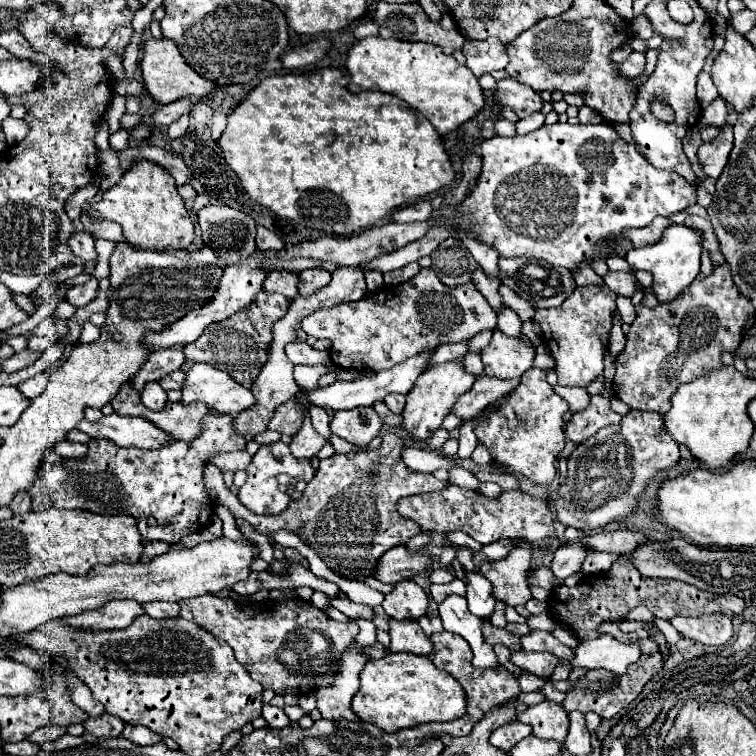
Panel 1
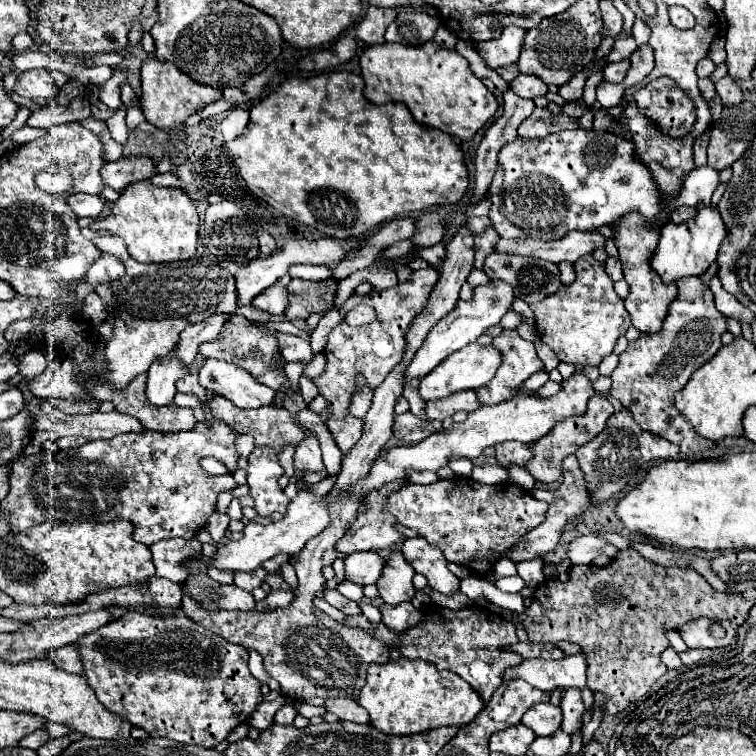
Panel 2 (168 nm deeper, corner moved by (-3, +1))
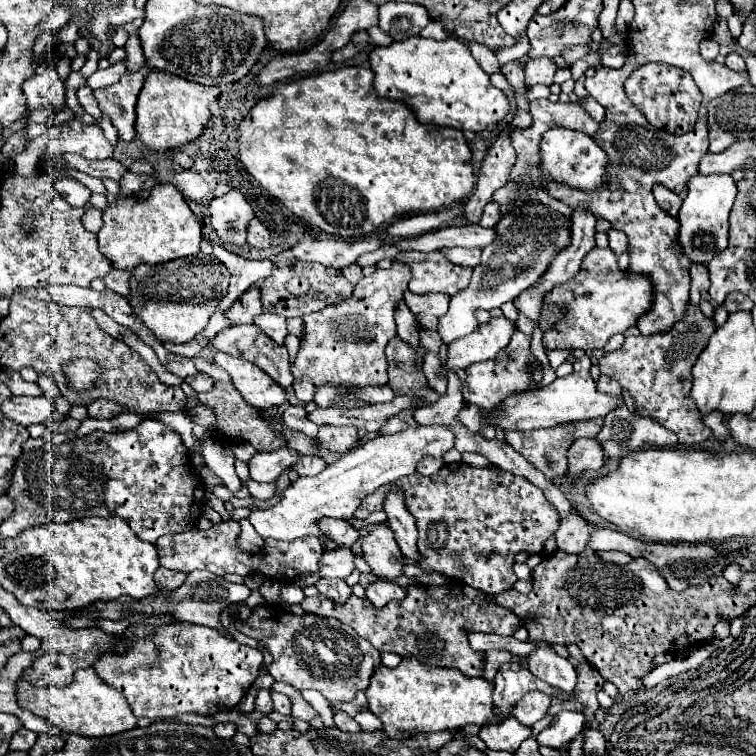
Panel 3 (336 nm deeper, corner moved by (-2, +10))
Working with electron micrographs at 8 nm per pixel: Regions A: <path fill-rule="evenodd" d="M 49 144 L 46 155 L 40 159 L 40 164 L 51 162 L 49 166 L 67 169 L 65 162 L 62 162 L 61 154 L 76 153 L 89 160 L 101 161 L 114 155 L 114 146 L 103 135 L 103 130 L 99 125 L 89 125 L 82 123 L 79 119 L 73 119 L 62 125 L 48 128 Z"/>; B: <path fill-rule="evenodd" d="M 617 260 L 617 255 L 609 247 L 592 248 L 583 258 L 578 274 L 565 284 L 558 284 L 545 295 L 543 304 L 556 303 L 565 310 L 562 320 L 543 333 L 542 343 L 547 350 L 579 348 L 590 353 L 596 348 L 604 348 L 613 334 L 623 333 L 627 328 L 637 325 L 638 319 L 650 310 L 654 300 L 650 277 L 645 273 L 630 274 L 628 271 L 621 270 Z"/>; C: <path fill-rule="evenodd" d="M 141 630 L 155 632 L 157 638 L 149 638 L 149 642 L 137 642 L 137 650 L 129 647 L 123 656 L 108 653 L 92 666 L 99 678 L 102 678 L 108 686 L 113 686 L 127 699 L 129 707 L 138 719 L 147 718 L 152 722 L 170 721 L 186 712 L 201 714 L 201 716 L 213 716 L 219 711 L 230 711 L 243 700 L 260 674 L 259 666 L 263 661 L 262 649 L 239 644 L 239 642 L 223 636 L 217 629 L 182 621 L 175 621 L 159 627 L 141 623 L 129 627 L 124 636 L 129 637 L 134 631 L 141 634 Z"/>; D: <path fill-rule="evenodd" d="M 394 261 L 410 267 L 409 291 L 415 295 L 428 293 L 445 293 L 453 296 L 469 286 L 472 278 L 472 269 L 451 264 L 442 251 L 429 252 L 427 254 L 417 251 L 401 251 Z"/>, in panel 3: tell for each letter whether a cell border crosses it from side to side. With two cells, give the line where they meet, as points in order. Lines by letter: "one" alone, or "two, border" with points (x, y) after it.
A: one
B: one
C: one
D: one

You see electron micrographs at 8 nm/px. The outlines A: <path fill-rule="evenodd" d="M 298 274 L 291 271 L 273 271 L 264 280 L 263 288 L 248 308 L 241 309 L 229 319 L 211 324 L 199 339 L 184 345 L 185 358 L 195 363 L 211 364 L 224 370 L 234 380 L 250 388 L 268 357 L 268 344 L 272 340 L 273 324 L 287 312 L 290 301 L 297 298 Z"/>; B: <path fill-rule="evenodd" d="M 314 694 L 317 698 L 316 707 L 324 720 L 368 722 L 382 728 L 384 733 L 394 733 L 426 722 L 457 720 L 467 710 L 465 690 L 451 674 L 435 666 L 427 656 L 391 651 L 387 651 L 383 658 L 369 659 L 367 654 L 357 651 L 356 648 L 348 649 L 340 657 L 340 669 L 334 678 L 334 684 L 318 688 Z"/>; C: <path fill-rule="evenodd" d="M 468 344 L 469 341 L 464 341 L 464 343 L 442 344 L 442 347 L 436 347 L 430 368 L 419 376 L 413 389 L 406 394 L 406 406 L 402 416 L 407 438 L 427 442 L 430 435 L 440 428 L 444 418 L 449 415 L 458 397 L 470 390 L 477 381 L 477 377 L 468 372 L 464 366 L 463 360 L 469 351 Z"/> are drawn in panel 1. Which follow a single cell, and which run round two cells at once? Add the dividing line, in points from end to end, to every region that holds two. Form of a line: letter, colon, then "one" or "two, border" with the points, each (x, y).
A: two, border (262, 288), (267, 292), (281, 293), (289, 301)
B: two, border (368, 658), (360, 669), (359, 686), (350, 704), (352, 711), (360, 720)
C: two, border (462, 360), (455, 358), (430, 365)

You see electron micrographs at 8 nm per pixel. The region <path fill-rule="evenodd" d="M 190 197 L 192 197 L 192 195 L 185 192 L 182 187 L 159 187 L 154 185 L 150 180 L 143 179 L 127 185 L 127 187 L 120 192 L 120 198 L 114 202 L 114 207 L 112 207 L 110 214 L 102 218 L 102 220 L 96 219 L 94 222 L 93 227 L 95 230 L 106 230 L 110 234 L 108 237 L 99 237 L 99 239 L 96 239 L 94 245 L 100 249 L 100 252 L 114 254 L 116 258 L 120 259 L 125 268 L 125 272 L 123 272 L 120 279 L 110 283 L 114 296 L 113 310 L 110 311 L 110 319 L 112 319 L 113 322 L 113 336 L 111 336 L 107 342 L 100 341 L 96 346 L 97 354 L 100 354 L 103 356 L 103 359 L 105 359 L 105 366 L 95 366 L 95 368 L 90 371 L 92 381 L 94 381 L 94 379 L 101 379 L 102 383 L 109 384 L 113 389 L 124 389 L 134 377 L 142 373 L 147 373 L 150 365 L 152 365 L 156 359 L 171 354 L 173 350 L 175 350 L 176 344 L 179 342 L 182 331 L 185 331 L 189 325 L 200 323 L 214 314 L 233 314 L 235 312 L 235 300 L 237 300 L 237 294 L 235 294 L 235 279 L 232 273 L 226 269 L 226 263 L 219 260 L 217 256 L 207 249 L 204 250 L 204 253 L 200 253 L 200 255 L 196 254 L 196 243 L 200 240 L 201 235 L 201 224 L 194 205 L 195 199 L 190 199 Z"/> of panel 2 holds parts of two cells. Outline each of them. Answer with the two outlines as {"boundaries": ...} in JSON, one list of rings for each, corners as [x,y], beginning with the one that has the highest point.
{"boundaries":[[[[146,179],[130,183],[120,192],[110,214],[102,220],[96,219],[93,227],[122,238],[135,262],[167,263],[191,259],[197,255],[201,224],[195,199],[190,197],[192,195],[182,187],[159,187]]],[[[118,236],[99,237],[94,245],[100,252],[114,254],[120,259],[125,272],[120,279],[110,283],[114,296],[113,310],[110,311],[113,336],[96,346],[97,354],[105,359],[105,366],[95,366],[90,371],[92,381],[101,379],[113,389],[124,389],[134,377],[147,373],[156,359],[171,354],[182,331],[189,325],[200,323],[214,314],[235,312],[234,276],[226,269],[226,263],[207,249],[191,259],[142,263],[135,262],[128,254],[126,243]]]]}

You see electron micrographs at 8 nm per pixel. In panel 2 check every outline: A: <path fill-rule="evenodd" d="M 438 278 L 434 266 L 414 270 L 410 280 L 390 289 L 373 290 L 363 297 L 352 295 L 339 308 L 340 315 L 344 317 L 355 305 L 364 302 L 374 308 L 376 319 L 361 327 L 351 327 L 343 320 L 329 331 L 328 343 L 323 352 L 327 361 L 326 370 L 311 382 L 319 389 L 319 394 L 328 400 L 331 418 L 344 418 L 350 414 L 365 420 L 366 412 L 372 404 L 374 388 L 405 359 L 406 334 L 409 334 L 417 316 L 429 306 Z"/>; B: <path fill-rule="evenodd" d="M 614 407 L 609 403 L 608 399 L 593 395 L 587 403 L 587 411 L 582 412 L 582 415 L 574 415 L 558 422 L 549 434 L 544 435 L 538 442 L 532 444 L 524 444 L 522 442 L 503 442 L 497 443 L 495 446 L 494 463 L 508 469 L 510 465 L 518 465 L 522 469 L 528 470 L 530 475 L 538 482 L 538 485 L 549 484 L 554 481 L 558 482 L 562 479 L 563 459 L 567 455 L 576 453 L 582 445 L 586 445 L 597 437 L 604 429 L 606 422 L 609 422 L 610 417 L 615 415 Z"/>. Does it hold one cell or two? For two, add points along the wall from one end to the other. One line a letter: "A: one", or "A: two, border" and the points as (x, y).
A: two, border (373, 388), (360, 373), (355, 377), (354, 389), (348, 405), (349, 413)
B: two, border (530, 444), (533, 455), (525, 463), (526, 469)

